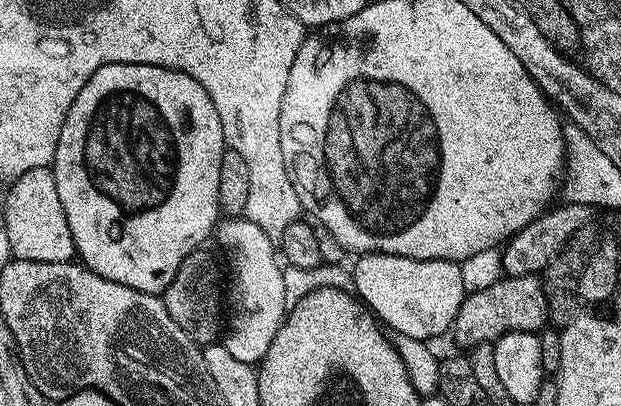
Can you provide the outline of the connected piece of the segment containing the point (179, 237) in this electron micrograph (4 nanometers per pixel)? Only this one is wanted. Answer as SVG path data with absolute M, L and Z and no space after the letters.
M109 64L100 66L92 78L76 94L76 102L72 102L72 110L68 110L68 118L64 118L64 126L60 130L60 142L56 142L56 154L52 171L56 182L56 194L60 194L60 206L64 206L64 218L68 218L68 230L72 230L74 250L77 259L90 268L100 278L108 278L120 282L124 286L132 286L132 290L161 294L176 278L176 270L180 270L180 262L188 258L188 254L199 251L206 239L211 239L220 220L218 195L220 194L220 158L227 149L226 139L220 126L220 114L216 114L216 104L188 74L177 72L171 68L148 66L147 64Z

